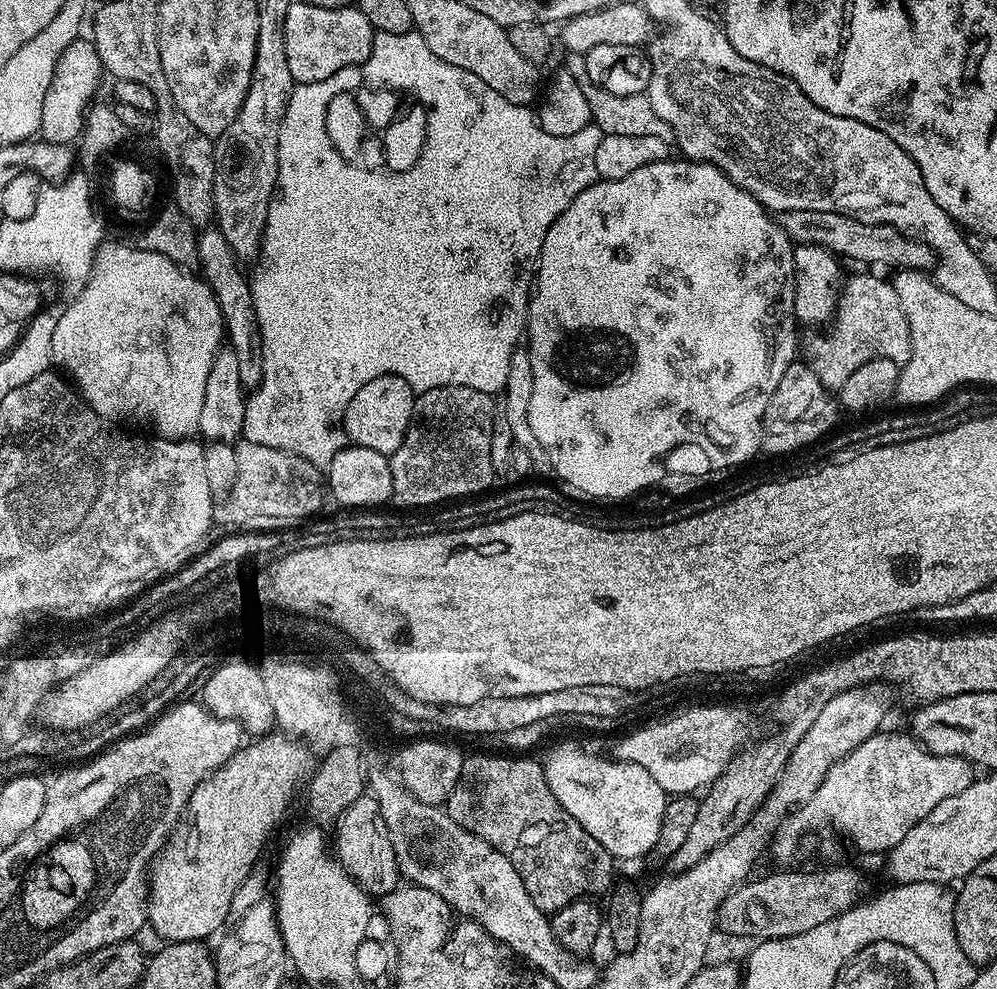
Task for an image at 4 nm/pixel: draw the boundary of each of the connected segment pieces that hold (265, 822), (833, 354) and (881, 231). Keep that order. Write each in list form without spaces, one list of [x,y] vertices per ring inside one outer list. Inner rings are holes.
[[[283,731],[261,735],[245,743],[225,764],[212,772],[194,790],[188,799],[187,809],[176,825],[168,843],[160,850],[160,855],[150,865],[148,877],[148,919],[147,923],[161,936],[161,941],[190,942],[207,941],[228,922],[230,902],[238,894],[238,886],[257,867],[260,847],[268,840],[268,835],[280,824],[280,819],[292,804],[292,795],[311,777],[317,763],[313,749],[303,740],[293,738]]]
[[[852,276],[843,281],[836,315],[828,330],[825,336],[810,337],[802,352],[808,355],[805,356],[807,364],[829,390],[839,390],[858,366],[874,358],[886,358],[902,366],[912,357],[910,330],[902,302],[898,302],[891,283],[880,276]]]
[[[790,210],[779,213],[780,229],[786,233],[793,245],[813,244],[822,246],[845,261],[857,260],[860,264],[882,264],[891,270],[932,270],[938,259],[930,246],[921,240],[909,238],[889,224],[867,224],[853,216],[827,212],[826,210]]]

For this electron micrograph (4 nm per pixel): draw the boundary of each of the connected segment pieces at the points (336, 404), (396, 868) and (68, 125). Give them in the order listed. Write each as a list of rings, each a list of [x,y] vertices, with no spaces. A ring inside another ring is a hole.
[[[415,30],[406,34],[376,32],[376,45],[372,47],[372,53],[370,58],[366,58],[366,62],[358,66],[346,66],[346,70],[338,70],[338,74],[322,78],[322,82],[296,84],[293,87],[278,134],[276,188],[268,203],[266,226],[260,238],[260,254],[254,264],[256,269],[250,272],[254,310],[258,314],[258,326],[262,334],[264,377],[258,391],[247,397],[243,439],[258,442],[258,446],[274,446],[278,450],[293,452],[312,464],[326,466],[346,447],[344,411],[350,398],[362,385],[374,378],[401,376],[417,394],[442,386],[466,386],[489,394],[503,393],[510,374],[510,358],[517,352],[521,340],[516,337],[516,332],[500,328],[500,324],[508,324],[508,316],[500,320],[500,316],[492,312],[492,332],[488,332],[488,316],[472,316],[472,312],[476,312],[476,304],[480,304],[480,292],[476,292],[476,284],[484,284],[484,276],[500,276],[496,284],[488,284],[488,288],[484,288],[484,296],[496,296],[496,300],[504,296],[504,304],[512,308],[512,304],[516,304],[516,300],[512,300],[512,296],[516,296],[516,288],[512,288],[508,272],[512,272],[512,276],[520,280],[520,264],[528,260],[528,264],[524,264],[524,280],[520,280],[520,284],[524,284],[524,292],[532,294],[536,269],[540,267],[540,253],[536,248],[542,250],[542,242],[546,242],[547,234],[544,228],[549,231],[555,222],[552,216],[548,216],[548,212],[562,215],[560,208],[566,210],[560,196],[552,200],[556,208],[544,208],[544,204],[548,204],[548,184],[564,184],[564,156],[560,156],[560,172],[556,172],[556,152],[564,152],[564,148],[556,148],[553,135],[544,136],[544,133],[546,131],[542,130],[537,113],[531,107],[502,98],[502,94],[498,94],[498,90],[490,90],[490,86],[486,86],[486,82],[482,82],[478,74],[470,74],[470,70],[462,70],[462,66],[450,66],[450,62],[438,58],[438,54],[434,54],[430,46],[426,46],[426,42]],[[364,85],[383,86],[397,94],[409,92],[414,98],[412,100],[428,112],[424,149],[416,165],[405,172],[372,171],[357,166],[344,160],[342,154],[338,154],[338,150],[330,146],[330,138],[326,134],[326,106],[330,106],[330,98],[343,92],[355,93]]]
[[[365,794],[358,798],[339,817],[334,836],[334,855],[342,867],[364,887],[365,892],[383,898],[401,887],[400,863],[396,860],[392,839],[388,836],[386,822],[380,813],[376,797]],[[340,824],[340,825],[339,825]]]
[[[80,37],[62,52],[55,66],[54,77],[42,102],[42,122],[38,133],[39,139],[55,144],[67,144],[77,141],[83,132],[84,117],[95,99],[94,94],[103,77],[101,59],[98,58],[96,45],[91,39]]]

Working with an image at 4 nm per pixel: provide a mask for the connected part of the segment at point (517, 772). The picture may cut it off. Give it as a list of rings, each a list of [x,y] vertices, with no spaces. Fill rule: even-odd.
[[[493,754],[494,756],[469,755],[462,766],[462,774],[446,801],[446,811],[458,826],[470,830],[478,838],[490,842],[510,862],[514,862],[514,870],[522,874],[522,882],[526,882],[526,891],[534,898],[534,906],[545,914],[553,914],[568,903],[580,897],[596,898],[599,892],[607,893],[613,887],[612,864],[614,857],[603,848],[597,838],[592,838],[578,824],[574,817],[566,812],[554,798],[550,786],[544,777],[543,763],[527,760],[524,754]]]

